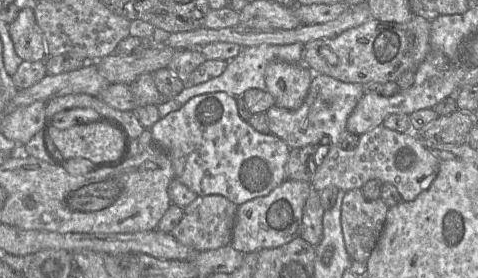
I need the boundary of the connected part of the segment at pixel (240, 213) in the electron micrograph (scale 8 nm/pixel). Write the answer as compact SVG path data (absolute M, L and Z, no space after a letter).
M285 180L268 195L237 206L231 246L242 253L283 246L300 236L303 209L313 188L311 183Z

